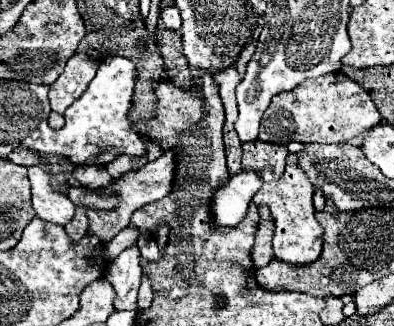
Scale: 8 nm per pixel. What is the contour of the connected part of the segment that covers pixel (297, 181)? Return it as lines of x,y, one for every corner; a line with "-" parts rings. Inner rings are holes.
297,155
287,157
285,173
279,181
271,179
271,171
261,171
259,173
263,185
261,191
253,197
255,205
267,205
275,223
275,233
273,233
273,251
275,259
293,263
293,265
309,265
319,259
321,255
321,245
323,245
323,227
315,219
315,209
313,209
313,185
307,179
307,175
297,167

